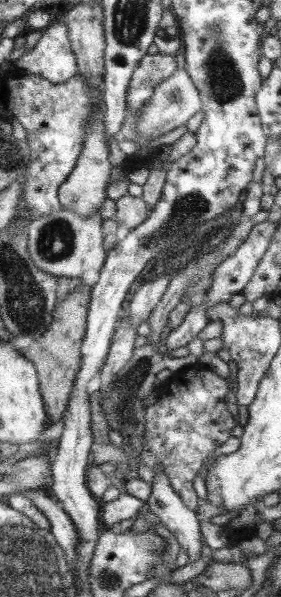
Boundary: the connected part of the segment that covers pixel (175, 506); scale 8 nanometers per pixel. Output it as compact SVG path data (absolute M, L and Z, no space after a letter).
M162 470L154 472L150 485L152 493L145 502L150 508L149 512L159 517L161 525L173 533L181 550L185 550L189 556L189 562L201 559L202 533L197 513L183 504Z

